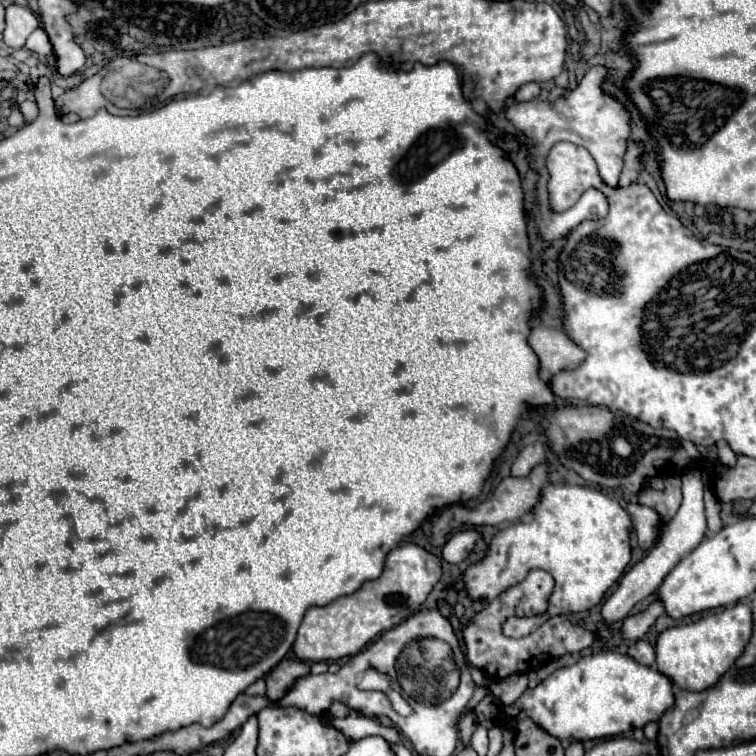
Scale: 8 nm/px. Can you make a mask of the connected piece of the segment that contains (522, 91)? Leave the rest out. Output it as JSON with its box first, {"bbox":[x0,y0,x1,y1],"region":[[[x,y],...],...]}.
{"bbox":[514,83,541,101],"region":[[[527,83],[523,85],[517,92],[514,97],[518,99],[518,101],[530,101],[530,99],[534,99],[534,97],[538,97],[541,92],[541,87],[538,83]]]}

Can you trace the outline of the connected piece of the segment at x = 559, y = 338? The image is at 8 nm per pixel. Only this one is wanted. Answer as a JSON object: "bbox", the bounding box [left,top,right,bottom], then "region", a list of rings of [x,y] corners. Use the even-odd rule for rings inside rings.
{"bbox":[528,323,586,383],"region":[[[532,323],[530,326],[528,345],[540,361],[538,375],[542,381],[548,383],[548,379],[564,367],[574,369],[586,357],[586,353],[578,345],[574,345],[560,329],[546,329],[544,325]]]}

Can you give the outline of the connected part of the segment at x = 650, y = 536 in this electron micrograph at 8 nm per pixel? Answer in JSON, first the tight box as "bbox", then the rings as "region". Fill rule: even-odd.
{"bbox":[626,503,660,551],"region":[[[628,503],[626,511],[630,513],[630,517],[634,521],[640,549],[648,551],[656,543],[658,531],[660,531],[660,519],[658,519],[656,511],[650,507],[644,507],[644,505],[634,505],[634,503]]]}

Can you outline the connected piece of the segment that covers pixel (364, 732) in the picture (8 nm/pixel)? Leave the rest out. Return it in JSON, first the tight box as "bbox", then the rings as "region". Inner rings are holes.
{"bbox":[326,711,400,743],"region":[[[326,711],[326,717],[328,717],[328,723],[332,727],[336,727],[338,731],[342,731],[344,737],[350,739],[350,741],[358,741],[358,739],[368,737],[368,735],[378,735],[378,737],[384,737],[386,741],[392,741],[392,743],[400,741],[400,737],[398,737],[398,733],[394,729],[384,727],[380,723],[374,723],[372,719],[356,715],[356,713],[350,713],[344,719],[338,719],[338,717],[334,717],[332,713]]]}

